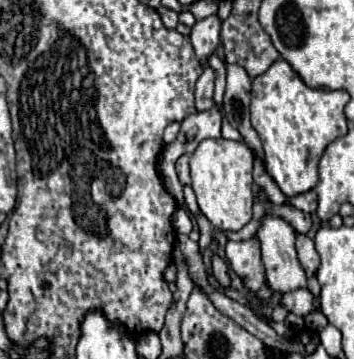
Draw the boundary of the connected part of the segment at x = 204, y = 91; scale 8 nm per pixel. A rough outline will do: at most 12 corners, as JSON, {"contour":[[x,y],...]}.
{"contour":[[205,66],[195,86],[197,110],[213,108],[215,70]]}

